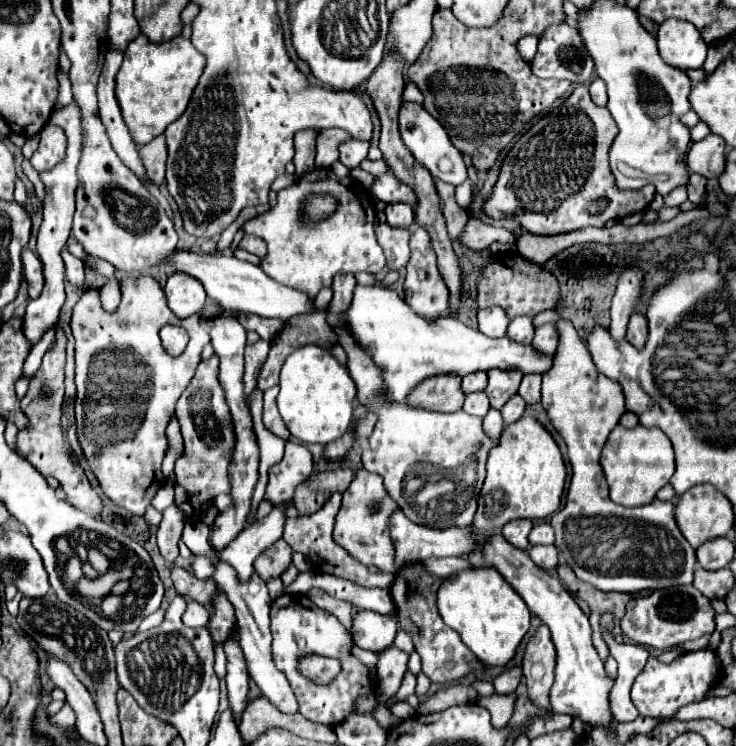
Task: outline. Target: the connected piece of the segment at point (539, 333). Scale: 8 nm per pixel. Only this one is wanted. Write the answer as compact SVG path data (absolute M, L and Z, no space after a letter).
M544 324L536 328L534 340L532 340L532 348L536 352L542 352L544 356L548 356L548 354L554 354L556 346L558 346L558 334L554 330L554 324Z

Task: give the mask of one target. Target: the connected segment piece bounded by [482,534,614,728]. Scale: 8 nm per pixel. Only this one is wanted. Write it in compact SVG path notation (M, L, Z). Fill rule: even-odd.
M494 534L482 546L482 556L488 564L492 564L504 580L522 596L528 604L530 612L534 612L552 634L552 642L556 646L556 678L550 690L550 710L560 714L578 716L582 722L590 726L608 728L614 718L608 708L608 692L612 688L612 680L606 676L604 662L598 658L596 648L592 646L590 638L590 624L588 616L580 610L572 594L560 584L558 578L550 576L542 568L538 568L526 550L514 548L504 536Z

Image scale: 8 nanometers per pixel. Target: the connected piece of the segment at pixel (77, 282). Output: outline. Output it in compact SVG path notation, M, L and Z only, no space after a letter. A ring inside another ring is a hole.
M68 250L62 252L62 258L64 258L64 264L66 264L66 280L72 286L82 288L84 286L84 262L80 258L72 256Z

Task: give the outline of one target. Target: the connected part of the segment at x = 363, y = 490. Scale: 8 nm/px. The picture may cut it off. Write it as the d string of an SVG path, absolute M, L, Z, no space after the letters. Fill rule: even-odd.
M360 468L350 484L350 488L344 492L342 508L336 516L336 528L334 528L334 540L346 548L356 560L362 560L368 568L378 568L384 574L394 574L394 546L388 536L388 516L394 512L396 502L388 496L382 478L378 474L372 474L364 468ZM364 538L364 542L360 540ZM366 546L366 548L360 548Z

